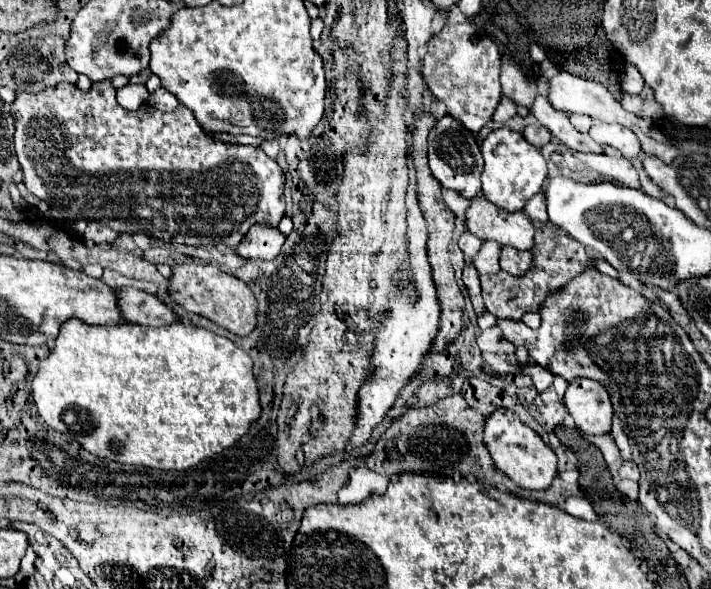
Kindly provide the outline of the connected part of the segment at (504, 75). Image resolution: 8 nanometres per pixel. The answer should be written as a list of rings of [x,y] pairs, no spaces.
[[[506,55],[502,57],[500,81],[502,81],[502,95],[504,97],[512,99],[516,105],[522,105],[526,109],[532,107],[532,103],[538,95],[536,81],[528,81],[528,77],[518,69],[518,65],[512,59],[508,59]]]

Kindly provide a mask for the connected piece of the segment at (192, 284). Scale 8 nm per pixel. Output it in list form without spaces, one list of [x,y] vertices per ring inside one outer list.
[[[186,263],[172,266],[173,275],[170,278],[170,297],[186,307],[190,313],[198,313],[208,317],[210,321],[218,323],[220,327],[236,333],[236,335],[248,335],[256,327],[256,313],[258,313],[258,301],[252,293],[252,289],[240,281],[238,277],[232,277],[216,265],[196,265]]]

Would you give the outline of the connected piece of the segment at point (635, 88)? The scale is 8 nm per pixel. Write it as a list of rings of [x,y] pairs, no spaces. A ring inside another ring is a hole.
[[[626,65],[624,73],[620,75],[620,87],[628,95],[640,95],[640,91],[644,89],[644,79],[642,79],[640,71],[636,67]]]

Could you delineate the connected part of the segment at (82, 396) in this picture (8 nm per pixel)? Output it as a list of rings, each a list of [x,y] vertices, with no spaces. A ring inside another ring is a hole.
[[[70,319],[68,323],[62,325],[62,331],[58,339],[54,341],[54,347],[46,361],[40,361],[38,375],[32,381],[32,395],[38,407],[40,417],[56,431],[66,433],[74,437],[86,451],[100,459],[108,461],[118,461],[118,463],[128,463],[128,465],[142,465],[142,467],[152,467],[160,471],[184,471],[188,467],[198,465],[200,461],[222,453],[224,449],[236,445],[240,437],[248,433],[252,423],[258,421],[262,407],[260,407],[260,393],[258,393],[258,383],[252,373],[252,359],[250,355],[236,347],[228,337],[216,335],[208,329],[194,327],[194,325],[182,325],[174,323],[170,327],[138,327],[136,323],[122,323],[122,325],[88,325],[78,319]]]

